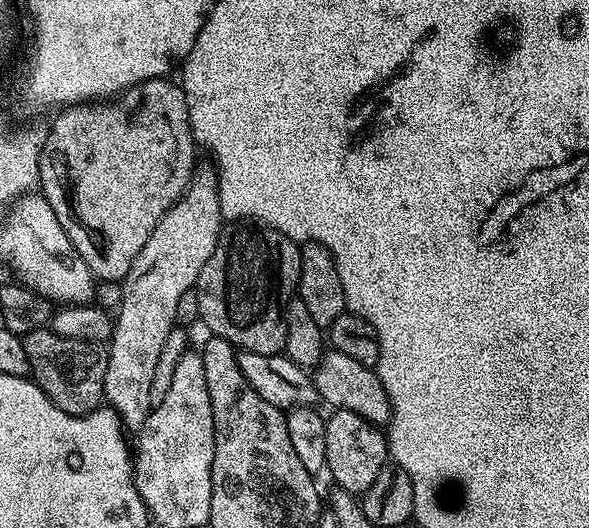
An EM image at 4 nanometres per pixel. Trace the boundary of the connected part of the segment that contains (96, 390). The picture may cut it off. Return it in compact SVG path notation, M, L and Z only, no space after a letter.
M50 328L28 332L22 343L33 381L50 397L52 404L56 404L56 408L69 414L90 414L103 405L107 355L103 351L101 354L95 343L65 338Z

